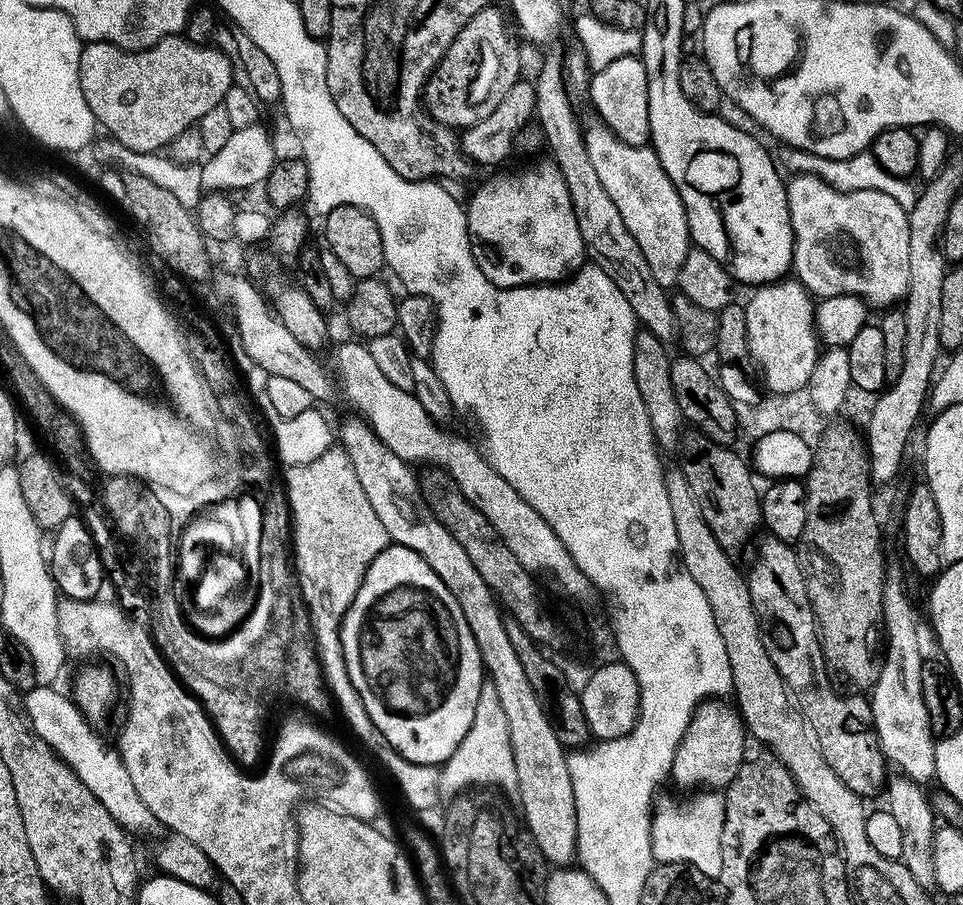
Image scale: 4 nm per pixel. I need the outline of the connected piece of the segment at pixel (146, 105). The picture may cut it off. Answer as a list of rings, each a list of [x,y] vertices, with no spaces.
[[[175,35],[162,37],[156,45],[150,46],[149,49],[131,52],[130,50],[120,49],[115,44],[106,41],[94,41],[85,43],[80,50],[80,85],[82,86],[82,94],[86,98],[86,102],[90,106],[90,110],[94,114],[97,125],[101,129],[104,128],[111,139],[122,142],[122,146],[126,146],[132,152],[160,152],[167,149],[169,142],[174,138],[178,138],[178,134],[182,134],[182,130],[196,126],[204,114],[209,113],[214,106],[225,103],[229,98],[228,91],[233,91],[234,85],[232,80],[232,61],[228,60],[226,54],[220,52],[215,46],[195,45],[185,39],[183,35]]]

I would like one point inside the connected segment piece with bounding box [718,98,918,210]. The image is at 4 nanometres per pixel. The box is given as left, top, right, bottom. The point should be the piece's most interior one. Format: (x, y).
(861, 171)

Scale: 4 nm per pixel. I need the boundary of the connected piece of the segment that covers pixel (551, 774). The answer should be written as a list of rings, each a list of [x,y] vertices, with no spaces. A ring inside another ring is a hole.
[[[351,418],[338,428],[338,444],[344,449],[344,453],[350,458],[350,466],[354,466],[354,474],[358,474],[358,482],[362,485],[362,491],[366,494],[370,506],[374,506],[374,514],[378,514],[378,522],[386,530],[389,541],[401,544],[414,554],[418,554],[428,563],[430,570],[446,582],[450,594],[458,598],[458,606],[462,606],[462,614],[466,614],[466,626],[470,626],[470,634],[474,634],[474,642],[478,642],[478,654],[484,663],[485,673],[494,682],[498,690],[498,698],[502,701],[502,711],[506,714],[506,726],[510,726],[510,746],[514,754],[514,766],[516,767],[515,791],[520,791],[520,808],[524,811],[524,820],[528,823],[528,832],[531,843],[536,845],[537,853],[552,863],[552,866],[568,866],[576,860],[576,799],[574,798],[574,786],[572,775],[568,769],[568,756],[566,749],[555,737],[554,730],[539,704],[538,696],[530,686],[526,673],[522,668],[521,659],[514,652],[510,644],[509,635],[506,634],[504,625],[505,617],[502,608],[482,580],[475,566],[470,562],[470,557],[462,546],[452,536],[435,514],[428,508],[427,502],[420,493],[420,483],[417,473],[414,474],[413,465],[406,463],[391,452],[386,445],[374,434],[374,430],[367,422],[359,418]]]

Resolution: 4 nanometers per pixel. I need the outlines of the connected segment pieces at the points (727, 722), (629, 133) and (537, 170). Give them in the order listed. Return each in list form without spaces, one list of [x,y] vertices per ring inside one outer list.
[[[709,698],[703,704],[696,706],[696,713],[688,724],[687,731],[680,745],[676,747],[676,753],[672,759],[671,779],[677,780],[684,788],[691,790],[724,790],[738,774],[743,766],[746,753],[744,753],[744,740],[746,741],[746,729],[740,713],[731,703],[723,704],[725,701],[720,698]]]
[[[613,55],[608,66],[593,71],[586,86],[588,96],[596,107],[599,123],[611,128],[615,136],[630,146],[645,146],[651,141],[650,98],[646,86],[646,67],[639,55]]]
[[[545,158],[541,164],[536,164],[533,168],[524,168],[521,172],[500,172],[497,176],[492,176],[476,193],[472,196],[472,201],[467,201],[466,215],[468,218],[468,237],[470,246],[474,254],[474,262],[486,274],[486,278],[491,284],[497,284],[499,288],[522,288],[525,286],[539,286],[541,284],[555,284],[563,282],[573,274],[580,271],[586,264],[586,249],[584,246],[582,233],[578,228],[578,221],[575,218],[574,206],[571,205],[570,192],[567,190],[565,178],[562,170],[551,159]]]

